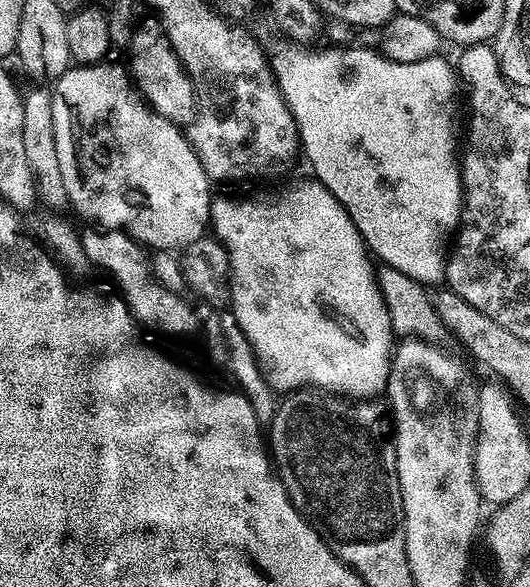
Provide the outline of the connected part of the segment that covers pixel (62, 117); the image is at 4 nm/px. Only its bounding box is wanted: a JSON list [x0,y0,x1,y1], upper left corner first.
[51,65,192,231]

